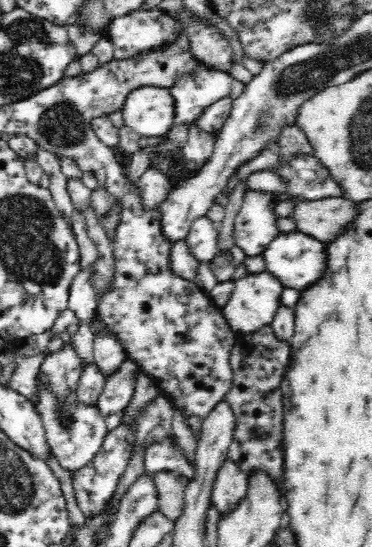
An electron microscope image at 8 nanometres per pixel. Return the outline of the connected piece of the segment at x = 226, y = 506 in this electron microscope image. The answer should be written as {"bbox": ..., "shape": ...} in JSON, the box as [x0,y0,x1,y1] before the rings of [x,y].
{"bbox":[211,460,249,512],"shape":[[[233,460],[222,462],[212,482],[211,500],[219,512],[230,511],[246,496],[249,473]]]}

